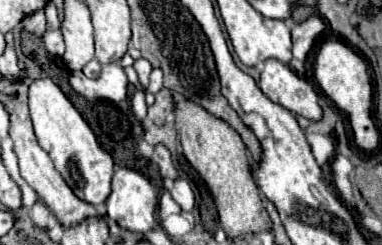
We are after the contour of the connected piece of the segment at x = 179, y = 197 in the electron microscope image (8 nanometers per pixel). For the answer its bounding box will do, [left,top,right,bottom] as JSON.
[169,179,195,211]

